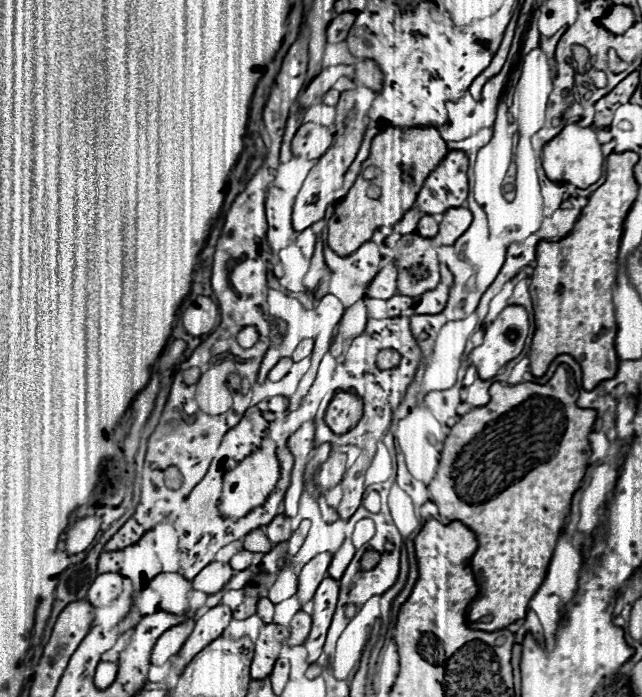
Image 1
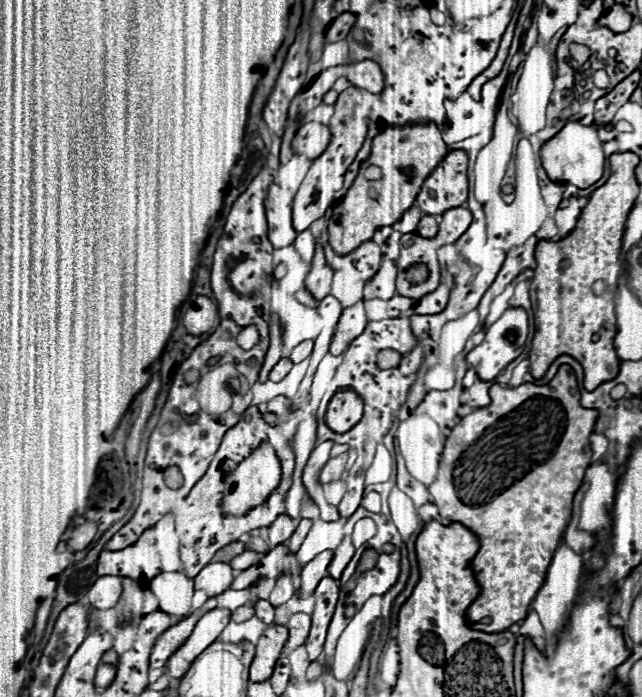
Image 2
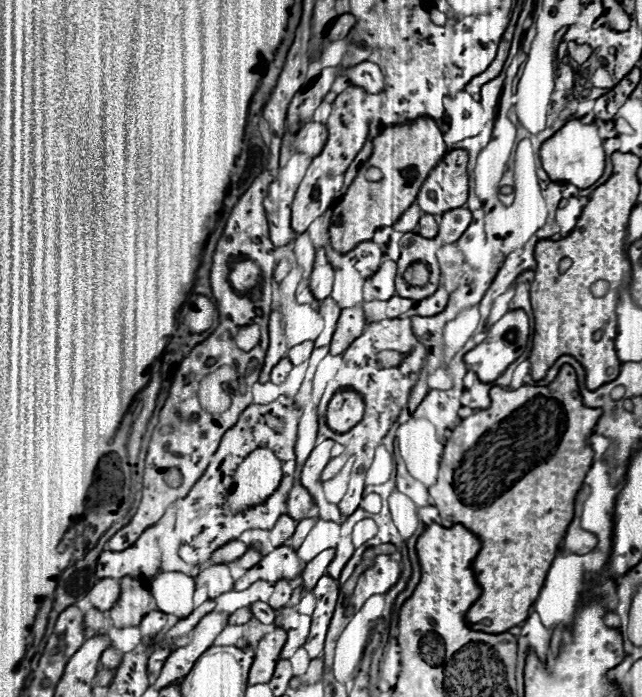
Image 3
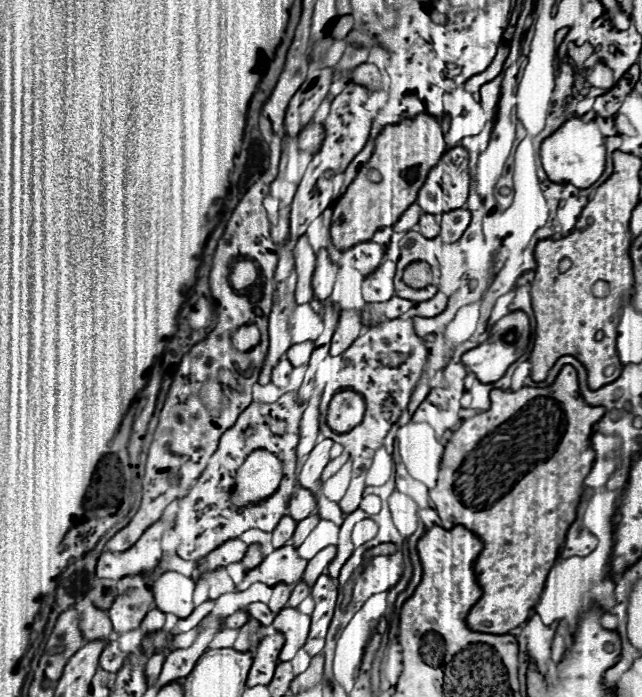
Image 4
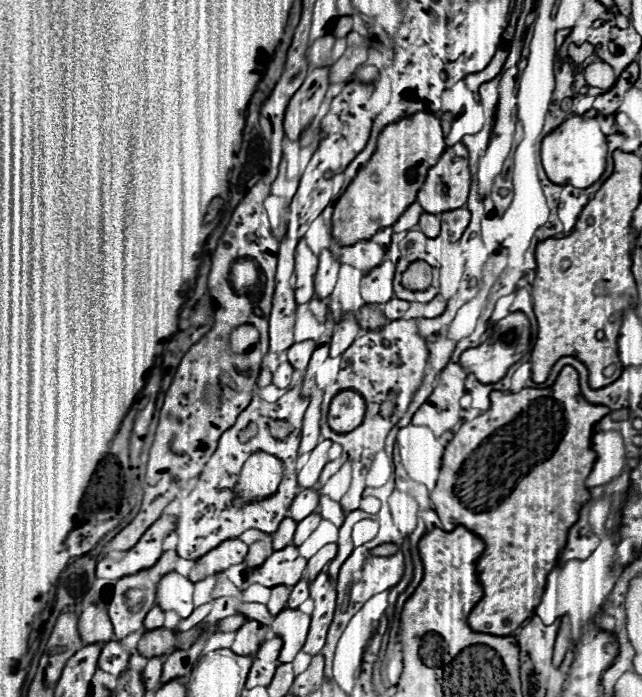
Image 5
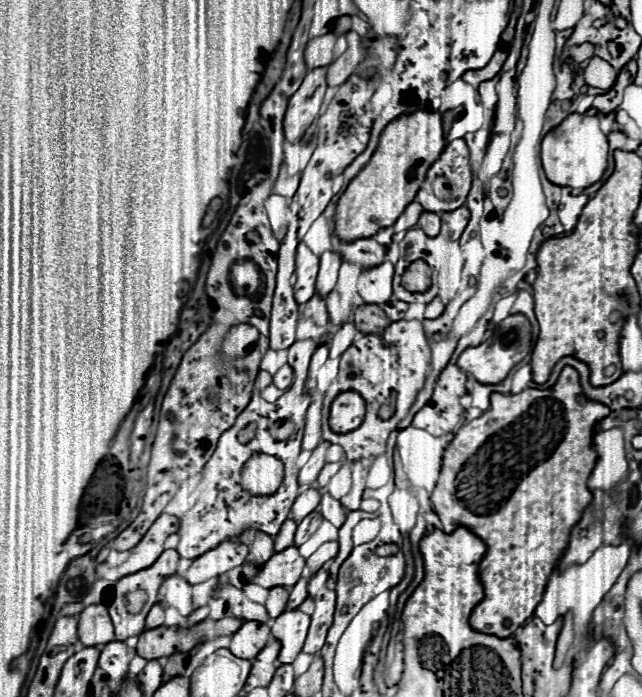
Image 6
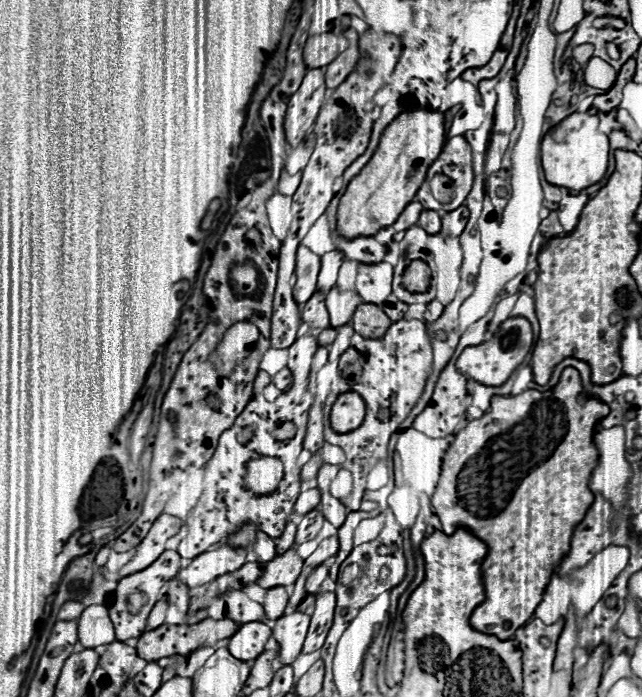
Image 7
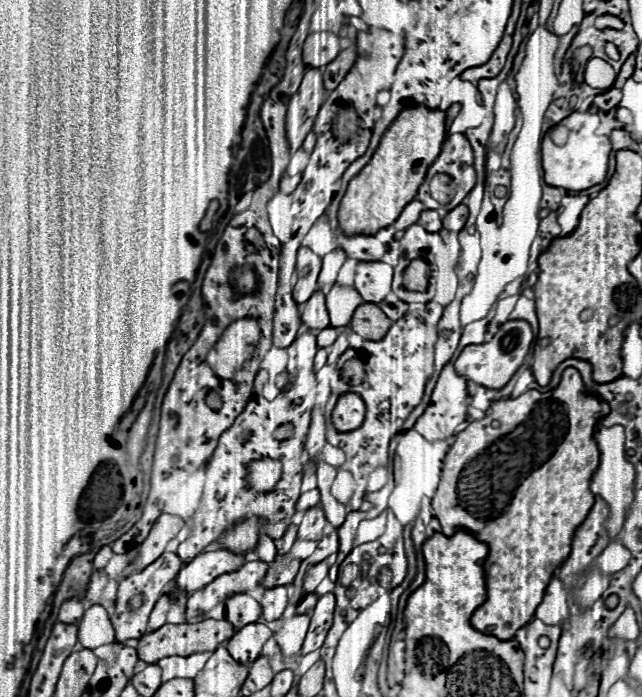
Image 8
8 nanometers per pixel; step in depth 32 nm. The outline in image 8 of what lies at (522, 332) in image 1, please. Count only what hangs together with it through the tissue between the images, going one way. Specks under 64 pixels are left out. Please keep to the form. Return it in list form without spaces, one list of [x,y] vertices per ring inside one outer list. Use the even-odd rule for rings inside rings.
[[[508,320],[500,326],[500,330],[494,334],[494,338],[490,342],[466,346],[454,366],[460,376],[464,376],[480,386],[502,388],[512,378],[512,374],[522,366],[530,346],[532,346],[532,340],[534,340],[534,334],[526,320]]]

